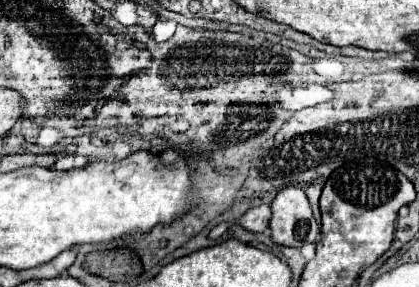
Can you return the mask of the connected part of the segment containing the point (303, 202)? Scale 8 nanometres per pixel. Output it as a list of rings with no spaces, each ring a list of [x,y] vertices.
[[[300,187],[282,189],[272,201],[272,241],[288,247],[316,243],[320,225],[316,223],[308,197]]]

